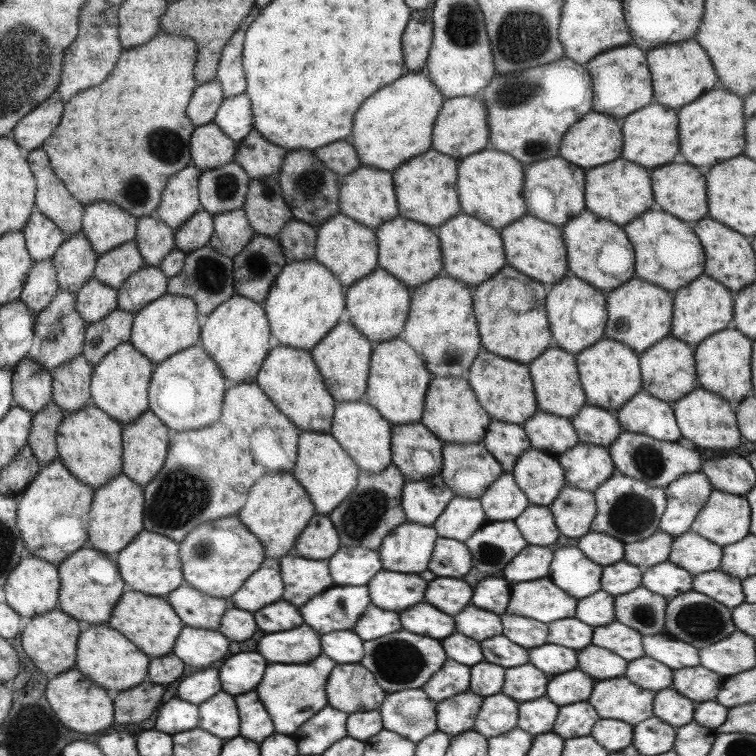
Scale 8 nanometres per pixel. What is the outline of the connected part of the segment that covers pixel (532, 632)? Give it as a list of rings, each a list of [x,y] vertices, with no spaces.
[[[501,614],[499,618],[503,622],[502,635],[508,638],[509,642],[521,648],[533,648],[545,644],[545,636],[547,636],[545,624],[515,614]]]

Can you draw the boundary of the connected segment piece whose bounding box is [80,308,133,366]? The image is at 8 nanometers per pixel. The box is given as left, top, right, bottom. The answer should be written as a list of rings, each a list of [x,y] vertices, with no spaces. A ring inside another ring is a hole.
[[[115,309],[101,320],[86,323],[81,356],[91,366],[113,350],[113,347],[129,341],[132,313]]]

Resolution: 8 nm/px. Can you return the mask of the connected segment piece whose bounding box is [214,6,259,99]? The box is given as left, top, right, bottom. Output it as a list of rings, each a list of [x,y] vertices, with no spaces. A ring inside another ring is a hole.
[[[254,6],[249,12],[249,16],[241,22],[239,30],[234,31],[221,50],[214,78],[219,81],[225,99],[235,97],[245,91],[246,82],[242,67],[242,44],[245,30],[247,30],[249,22],[253,22],[253,18],[257,14],[259,14],[259,9]]]

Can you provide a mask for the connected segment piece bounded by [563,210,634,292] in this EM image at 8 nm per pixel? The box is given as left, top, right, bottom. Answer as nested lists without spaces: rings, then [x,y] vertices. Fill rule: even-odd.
[[[583,210],[576,217],[569,219],[567,224],[563,226],[563,242],[565,242],[565,248],[567,248],[566,263],[568,274],[571,272],[573,276],[585,280],[591,286],[601,288],[601,290],[607,290],[607,292],[621,286],[621,284],[633,277],[634,270],[627,270],[625,274],[619,274],[619,276],[609,276],[609,274],[603,274],[603,272],[599,272],[595,268],[595,258],[597,258],[599,248],[603,246],[605,240],[611,240],[611,238],[619,238],[619,242],[629,242],[627,236],[625,236],[625,232],[619,226],[613,226],[607,220],[597,220],[587,210]]]

